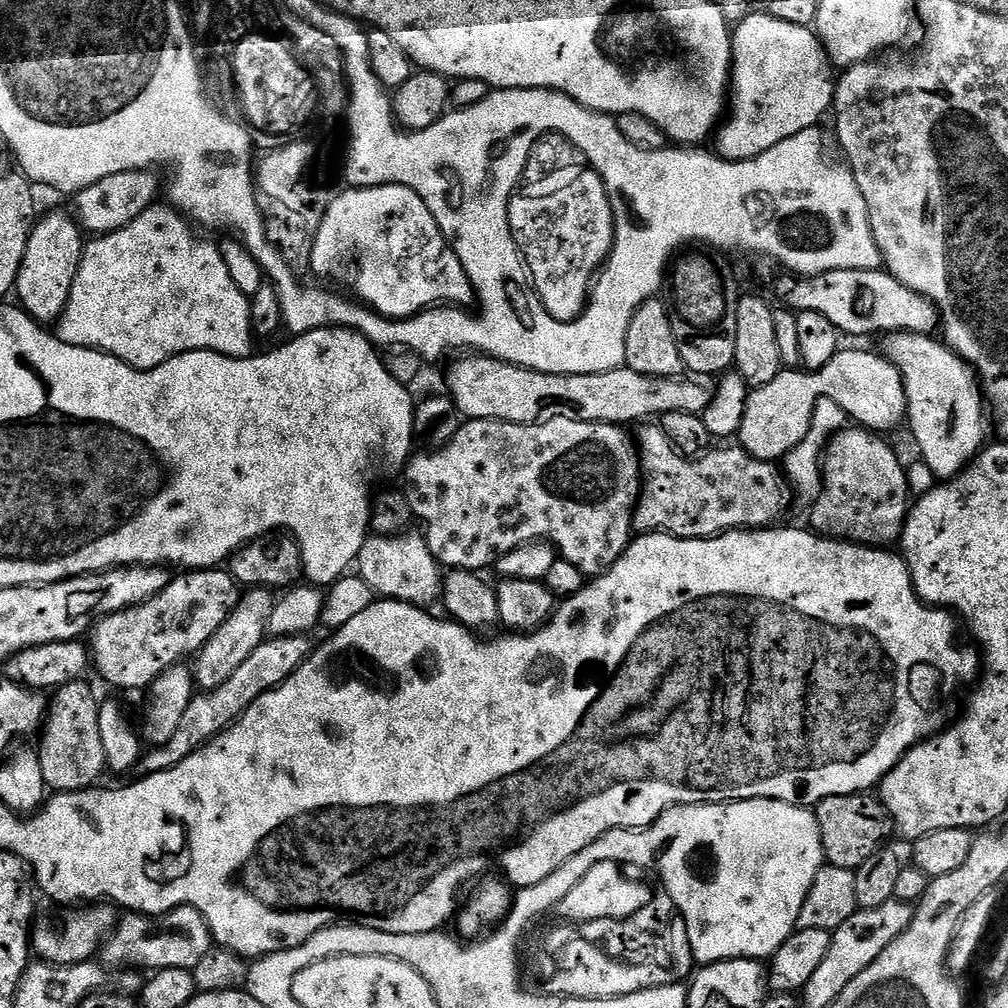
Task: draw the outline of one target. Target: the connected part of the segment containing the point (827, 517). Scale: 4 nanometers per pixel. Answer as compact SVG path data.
M848 426L829 443L823 457L823 484L821 493L811 501L811 531L828 537L829 540L842 540L849 544L863 544L873 548L887 549L895 545L904 533L904 522L908 519L908 476L904 464L896 457L896 452L887 444L887 439L861 426Z

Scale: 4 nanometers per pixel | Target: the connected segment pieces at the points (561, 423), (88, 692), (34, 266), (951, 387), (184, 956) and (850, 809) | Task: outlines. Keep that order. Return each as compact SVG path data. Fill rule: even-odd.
M568 414L560 415L564 416L556 416L553 420L545 419L534 424L507 424L501 420L468 420L461 423L458 434L454 434L452 441L444 448L431 454L420 454L424 456L416 454L409 459L402 473L402 481L404 480L402 491L408 497L413 517L419 523L420 520L424 523L422 535L430 546L437 564L448 570L465 568L467 572L479 573L484 570L480 568L491 569L500 557L510 554L510 550L546 538L547 543L551 544L565 561L573 564L585 578L602 576L616 565L618 558L633 539L632 515L636 512L636 503L640 501L642 473L637 441L633 437L631 440L628 437L629 429L619 424L595 424L575 419Z
M72 680L68 684L63 684L61 688L55 689L53 696L56 697L47 705L42 735L39 737L41 740L38 755L42 766L42 778L53 793L81 792L84 788L93 787L99 781L96 779L106 772L106 750L102 750L102 733L98 730L101 701L96 700L91 686L84 680Z
M52 212L37 219L16 279L14 292L20 295L19 307L41 326L55 325L64 313L84 253L85 233L69 213L68 216L64 212Z
M890 332L883 337L884 340L884 353L882 353L883 359L889 360L897 370L900 372L901 377L904 379L904 397L908 403L908 410L906 413L906 425L912 431L912 436L916 439L916 448L920 451L920 456L924 459L924 464L933 472L937 477L935 478L940 482L947 482L963 473L964 469L980 455L982 449L985 447L988 436L988 420L984 417L984 408L986 412L986 396L982 391L982 385L976 375L976 372L964 362L962 357L957 356L947 344L941 342L939 339L933 338L931 335L923 336L917 332ZM960 404L960 428L952 428L952 423L956 420L956 407Z
M175 908L165 916L128 912L119 917L116 930L102 945L102 960L112 970L191 970L214 946L206 918L193 908ZM104 956L104 957L103 957Z
M857 794L854 796L835 796L826 798L821 804L815 805L816 821L818 830L822 834L822 846L824 847L824 859L834 866L855 869L866 862L875 852L881 851L888 840L888 835L893 835L892 819L886 810L886 806L875 795Z

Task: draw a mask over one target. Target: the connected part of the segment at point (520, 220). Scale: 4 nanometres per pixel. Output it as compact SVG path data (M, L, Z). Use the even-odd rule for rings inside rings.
M585 170L574 183L552 196L526 198L521 194L515 195L508 203L508 221L521 259L529 271L529 279L545 310L556 321L568 323L576 320L587 307L588 291L596 273L612 252L615 228L612 203L604 180L596 172Z

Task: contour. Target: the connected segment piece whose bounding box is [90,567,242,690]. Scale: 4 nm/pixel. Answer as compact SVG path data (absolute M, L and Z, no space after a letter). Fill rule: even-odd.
M219 567L185 571L177 580L176 577L169 579L162 594L154 594L154 598L133 608L123 608L121 612L103 616L90 633L91 663L95 671L96 668L100 671L101 678L116 688L147 690L168 668L187 661L187 656L195 657L204 649L206 642L210 642L210 638L218 634L218 628L230 618L241 595L241 585L236 583L231 571Z

